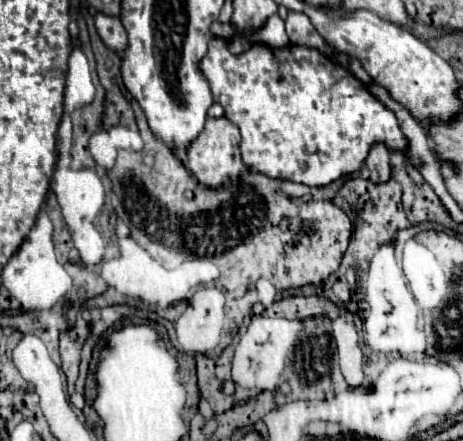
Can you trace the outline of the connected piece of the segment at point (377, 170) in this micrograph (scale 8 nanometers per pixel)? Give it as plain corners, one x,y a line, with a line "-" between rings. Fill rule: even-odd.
376,145
368,159
366,167
370,171
370,181
372,183
386,183
390,179
390,153
386,151
384,145

